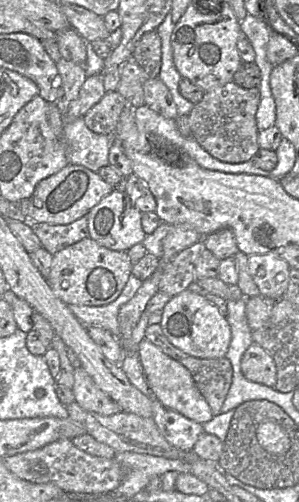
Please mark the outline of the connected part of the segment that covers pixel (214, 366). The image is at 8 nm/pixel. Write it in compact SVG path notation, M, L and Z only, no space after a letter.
M160 324L149 325L145 339L159 347L163 353L182 364L191 374L201 395L209 404L212 414L221 414L233 378L233 367L226 358L197 358L190 356L169 342Z

